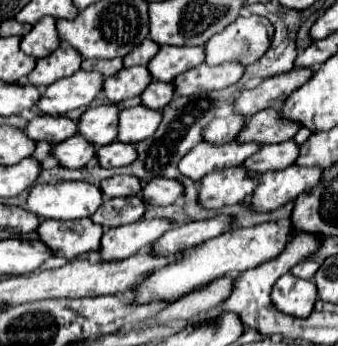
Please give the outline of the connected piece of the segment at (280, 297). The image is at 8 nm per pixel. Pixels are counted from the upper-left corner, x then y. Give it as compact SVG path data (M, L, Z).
M283 274L271 292L271 300L277 310L291 316L309 316L317 300L317 288L309 280L299 280L293 274Z

